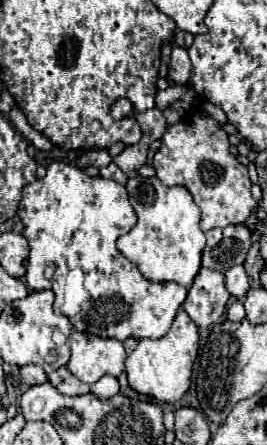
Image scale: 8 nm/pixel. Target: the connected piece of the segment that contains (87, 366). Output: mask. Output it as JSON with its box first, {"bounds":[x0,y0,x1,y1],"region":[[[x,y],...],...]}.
{"bounds":[67,331,127,385],"region":[[[73,331],[67,369],[83,383],[93,385],[103,375],[119,377],[125,371],[125,357],[127,353],[121,341]]]}

